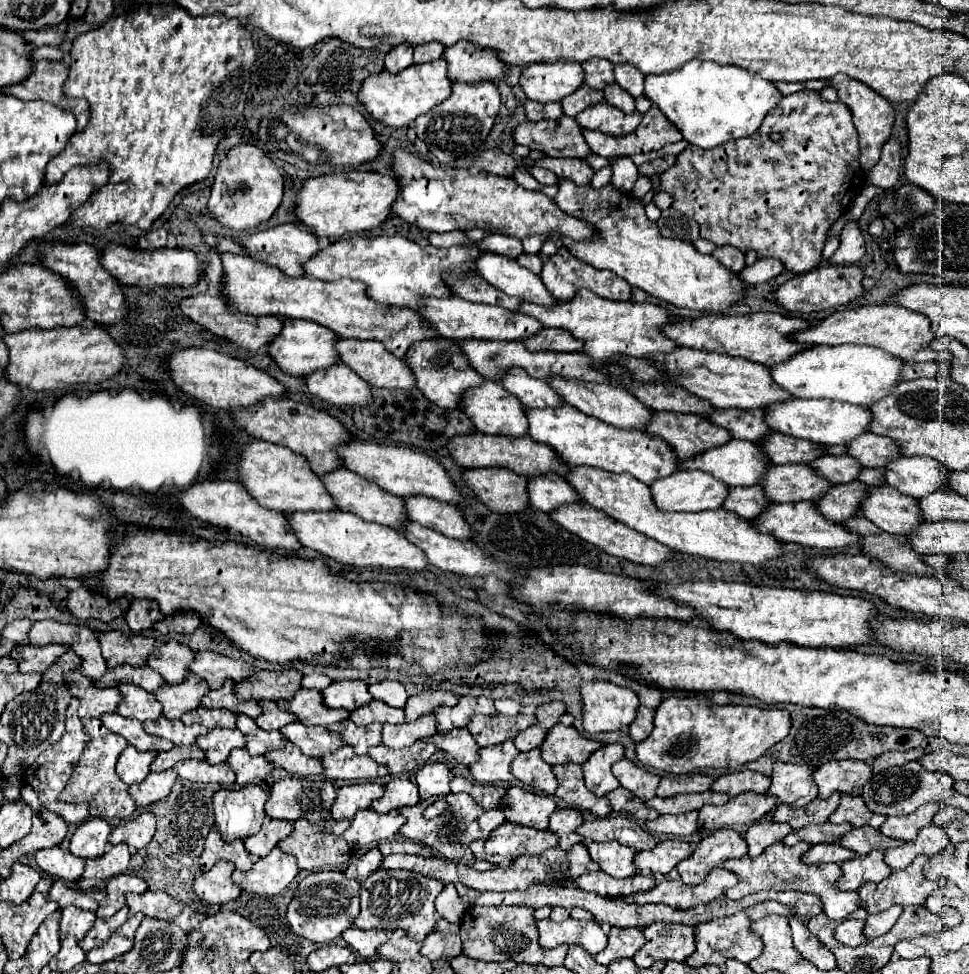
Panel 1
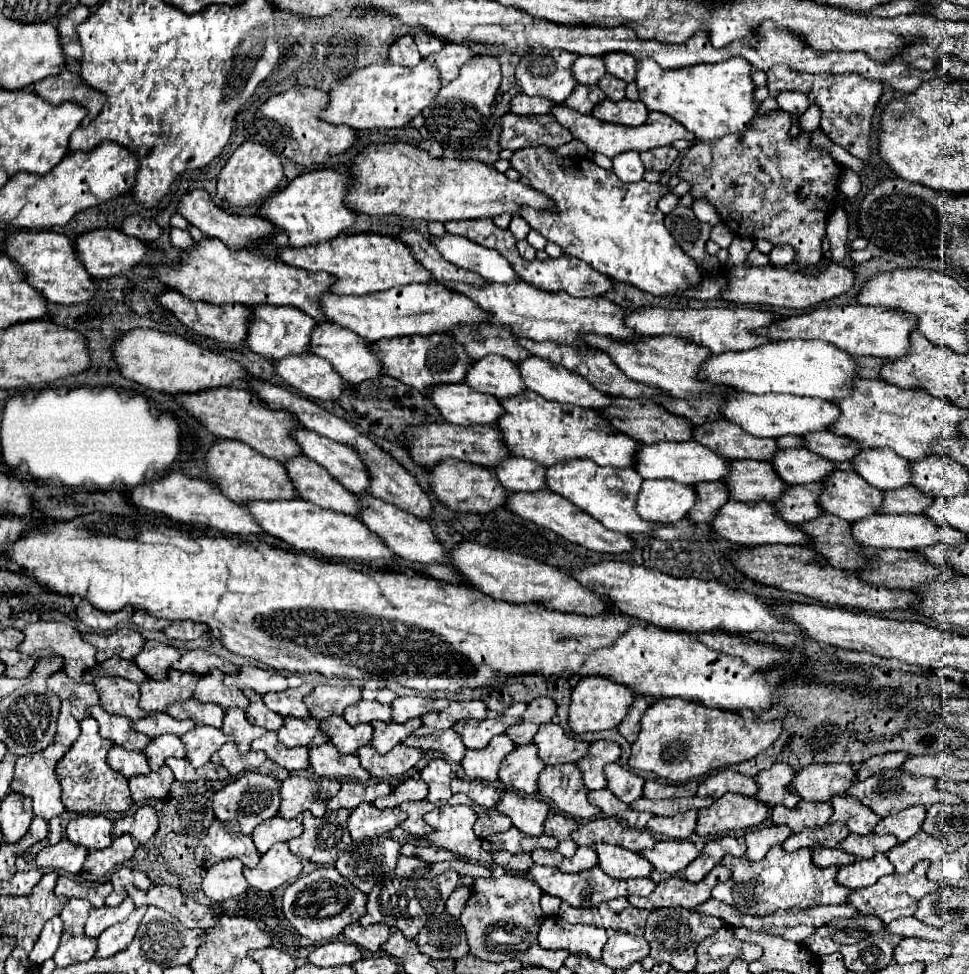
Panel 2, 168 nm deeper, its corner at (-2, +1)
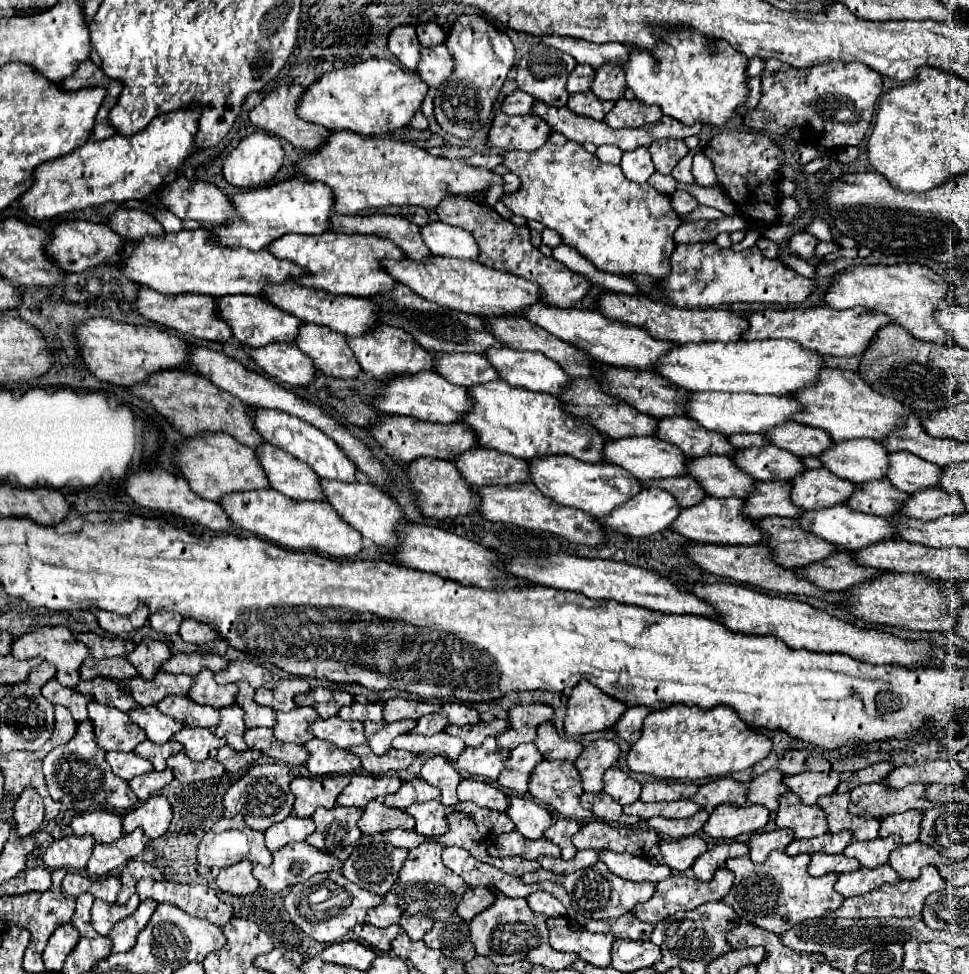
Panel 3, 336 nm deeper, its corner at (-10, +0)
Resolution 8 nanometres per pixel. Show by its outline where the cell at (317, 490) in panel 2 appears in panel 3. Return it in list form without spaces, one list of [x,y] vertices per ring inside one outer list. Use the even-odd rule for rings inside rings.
[[[262,442],[256,448],[256,458],[270,482],[270,488],[294,500],[322,500],[322,490],[318,490],[320,478],[304,462],[268,442]]]

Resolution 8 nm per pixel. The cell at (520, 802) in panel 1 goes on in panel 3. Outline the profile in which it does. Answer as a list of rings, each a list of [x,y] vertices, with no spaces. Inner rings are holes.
[[[510,796],[508,802],[510,802],[510,806],[508,806],[506,814],[516,824],[516,830],[528,840],[542,838],[546,828],[550,826],[548,810],[540,804],[536,804],[534,800],[528,800],[522,796]]]

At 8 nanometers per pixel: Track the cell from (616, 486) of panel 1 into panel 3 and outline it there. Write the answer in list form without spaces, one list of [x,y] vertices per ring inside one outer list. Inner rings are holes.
[[[538,456],[528,460],[530,466],[530,480],[532,484],[550,500],[562,506],[578,508],[594,518],[602,518],[610,514],[616,506],[630,500],[634,494],[642,490],[640,480],[628,474],[620,466],[610,464],[590,464],[576,460],[572,456]]]

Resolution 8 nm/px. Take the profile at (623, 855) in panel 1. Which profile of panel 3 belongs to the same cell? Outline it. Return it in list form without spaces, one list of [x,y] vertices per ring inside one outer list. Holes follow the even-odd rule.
[[[600,852],[600,860],[618,876],[632,882],[660,882],[672,874],[668,866],[652,866],[648,860],[632,854]]]

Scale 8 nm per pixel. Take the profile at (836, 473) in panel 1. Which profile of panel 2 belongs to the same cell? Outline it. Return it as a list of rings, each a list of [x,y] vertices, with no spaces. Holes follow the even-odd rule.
[[[782,449],[772,459],[772,465],[788,485],[822,481],[836,471],[834,461],[818,457],[818,453],[812,453],[808,449]]]

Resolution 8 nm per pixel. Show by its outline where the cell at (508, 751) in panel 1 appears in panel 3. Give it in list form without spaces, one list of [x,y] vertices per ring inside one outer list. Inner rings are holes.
[[[486,738],[478,748],[464,748],[456,760],[456,768],[472,776],[496,780],[508,758],[508,750],[500,748],[494,738]]]

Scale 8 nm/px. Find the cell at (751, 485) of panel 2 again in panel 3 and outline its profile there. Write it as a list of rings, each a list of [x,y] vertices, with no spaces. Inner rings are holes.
[[[702,456],[686,460],[686,472],[690,478],[698,478],[706,486],[708,496],[716,498],[746,498],[752,494],[754,478],[738,470],[726,456]]]

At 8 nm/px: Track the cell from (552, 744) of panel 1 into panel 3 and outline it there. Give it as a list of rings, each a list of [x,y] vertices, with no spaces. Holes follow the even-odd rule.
[[[544,722],[544,724],[538,726],[538,734],[536,734],[534,744],[538,746],[540,754],[546,760],[574,762],[582,752],[582,744],[578,740],[566,740],[562,736],[558,736],[552,722]]]

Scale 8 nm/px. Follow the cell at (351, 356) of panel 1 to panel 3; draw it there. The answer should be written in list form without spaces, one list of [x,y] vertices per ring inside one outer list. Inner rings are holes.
[[[302,324],[298,328],[296,346],[314,362],[314,368],[334,378],[356,378],[360,364],[346,344],[346,336],[326,330],[326,326]]]

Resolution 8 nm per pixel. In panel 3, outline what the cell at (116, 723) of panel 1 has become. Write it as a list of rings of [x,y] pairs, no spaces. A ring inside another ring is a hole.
[[[98,702],[88,704],[88,718],[94,726],[96,742],[102,750],[132,752],[140,742],[146,740],[146,732],[118,708],[102,706]]]

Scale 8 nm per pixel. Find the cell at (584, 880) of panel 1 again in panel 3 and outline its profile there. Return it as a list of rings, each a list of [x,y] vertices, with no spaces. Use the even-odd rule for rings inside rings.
[[[596,862],[596,864],[590,866],[590,868],[578,870],[578,872],[572,872],[572,874],[564,874],[564,876],[558,876],[558,874],[554,874],[554,872],[548,872],[548,870],[528,872],[528,874],[524,874],[520,880],[522,880],[524,884],[539,883],[542,882],[542,880],[554,880],[554,882],[562,884],[564,890],[568,892],[570,900],[572,900],[572,908],[574,908],[576,912],[580,912],[582,916],[594,918],[594,920],[620,918],[620,916],[632,912],[636,904],[650,900],[652,894],[654,894],[654,884],[650,884],[650,882],[634,884],[634,882],[622,880],[622,878],[614,876],[614,874],[608,870],[608,866],[606,866],[604,862]]]

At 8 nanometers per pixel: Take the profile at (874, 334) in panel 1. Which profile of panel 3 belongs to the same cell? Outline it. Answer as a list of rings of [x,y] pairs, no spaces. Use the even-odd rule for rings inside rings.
[[[830,306],[818,308],[792,308],[792,310],[762,310],[752,312],[748,318],[748,332],[742,334],[742,340],[792,340],[806,350],[814,350],[824,356],[860,356],[874,338],[876,330],[890,324],[892,320],[884,314],[874,314],[866,308],[848,308],[834,310]]]

